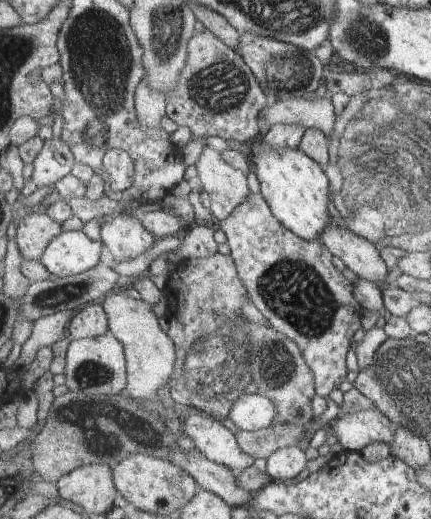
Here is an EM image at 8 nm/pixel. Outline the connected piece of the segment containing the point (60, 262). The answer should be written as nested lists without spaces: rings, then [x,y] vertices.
[[[62,231],[47,246],[41,262],[51,274],[69,277],[95,268],[103,254],[103,240],[91,240],[83,231]]]

